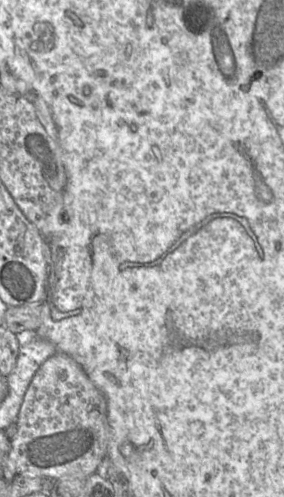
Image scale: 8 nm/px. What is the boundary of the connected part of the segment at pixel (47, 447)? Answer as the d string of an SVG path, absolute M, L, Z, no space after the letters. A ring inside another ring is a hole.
M57 352L37 370L23 398L7 460L17 475L50 481L98 473L105 463L110 431L107 400L72 357Z

